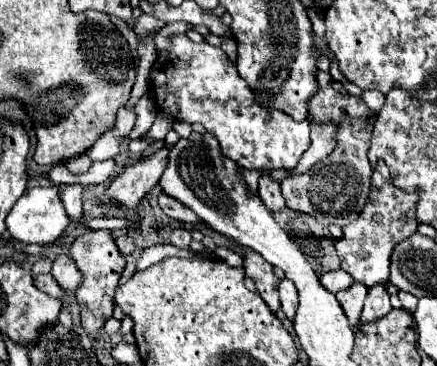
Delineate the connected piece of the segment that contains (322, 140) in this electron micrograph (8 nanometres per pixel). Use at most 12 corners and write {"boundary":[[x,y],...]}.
{"boundary":[[310,123],[310,147],[294,169],[272,169],[282,179],[306,173],[336,147],[332,123]]}

